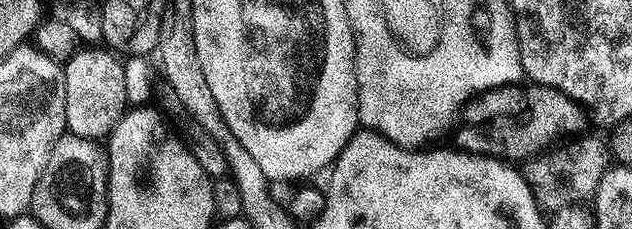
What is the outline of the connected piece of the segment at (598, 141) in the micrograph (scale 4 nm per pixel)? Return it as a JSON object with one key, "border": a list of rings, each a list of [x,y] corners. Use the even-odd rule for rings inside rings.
{"border":[[[580,135],[531,158],[522,172],[536,204],[544,211],[555,211],[563,205],[588,203],[595,198],[602,175],[610,168],[610,145],[600,137]]]}

